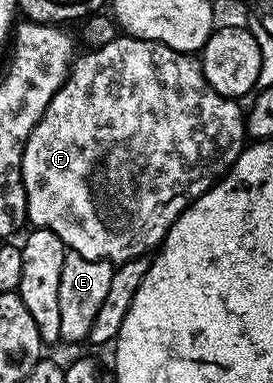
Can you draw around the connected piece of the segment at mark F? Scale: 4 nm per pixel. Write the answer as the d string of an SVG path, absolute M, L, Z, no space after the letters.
M120 36L112 40L112 44L104 44L104 48L99 50L86 50L83 55L83 58L82 55L75 57L66 82L52 96L44 116L40 116L36 128L32 128L24 144L22 183L26 193L26 217L31 227L56 232L56 236L60 236L60 240L66 245L67 251L88 260L121 264L149 255L161 246L170 226L185 212L187 205L195 202L229 170L247 145L246 119L243 107L238 107L241 105L235 99L224 98L210 87L208 80L202 75L201 65L189 53L174 51L152 40Z

